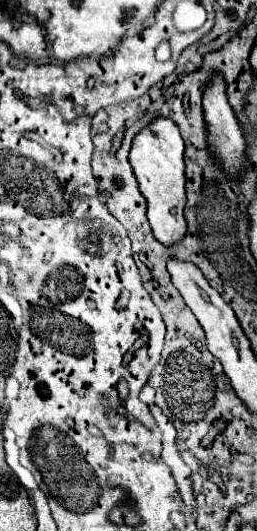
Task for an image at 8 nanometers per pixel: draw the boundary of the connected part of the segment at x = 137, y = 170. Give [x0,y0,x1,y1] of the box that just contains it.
[130,117,186,245]

